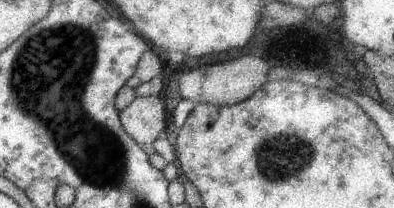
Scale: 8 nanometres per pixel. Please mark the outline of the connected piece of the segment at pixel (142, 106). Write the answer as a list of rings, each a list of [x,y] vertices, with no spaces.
[[[138,96],[118,113],[124,132],[145,148],[163,135],[164,101],[157,96]]]

